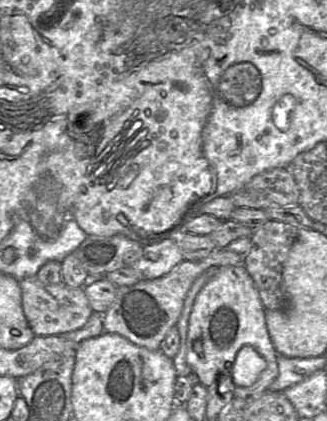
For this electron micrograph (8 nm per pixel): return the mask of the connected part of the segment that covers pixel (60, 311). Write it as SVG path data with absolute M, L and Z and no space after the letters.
M37 278L19 281L24 316L36 336L57 335L77 330L84 326L93 309L83 288L73 288L60 282L44 285Z

